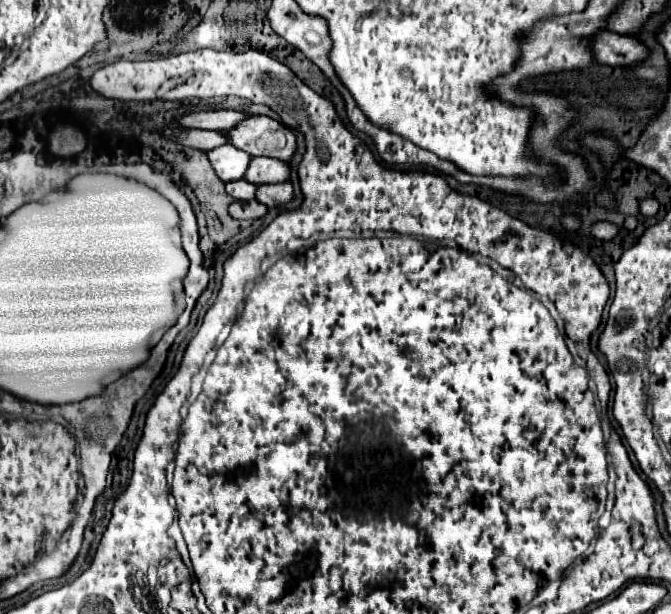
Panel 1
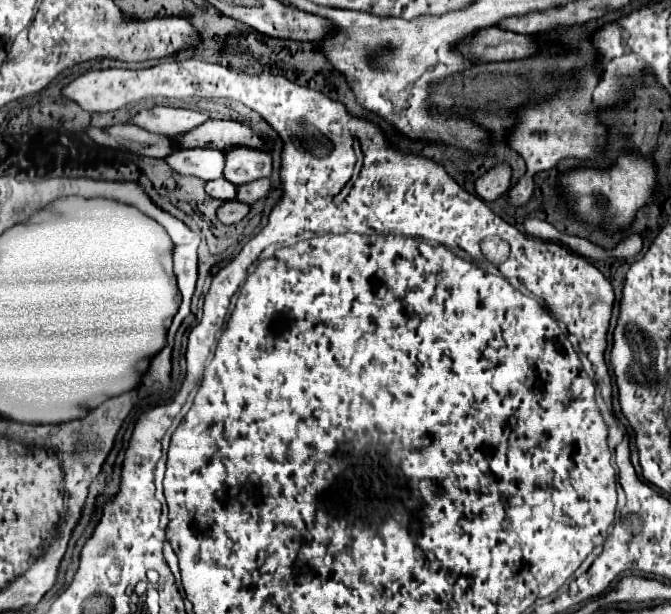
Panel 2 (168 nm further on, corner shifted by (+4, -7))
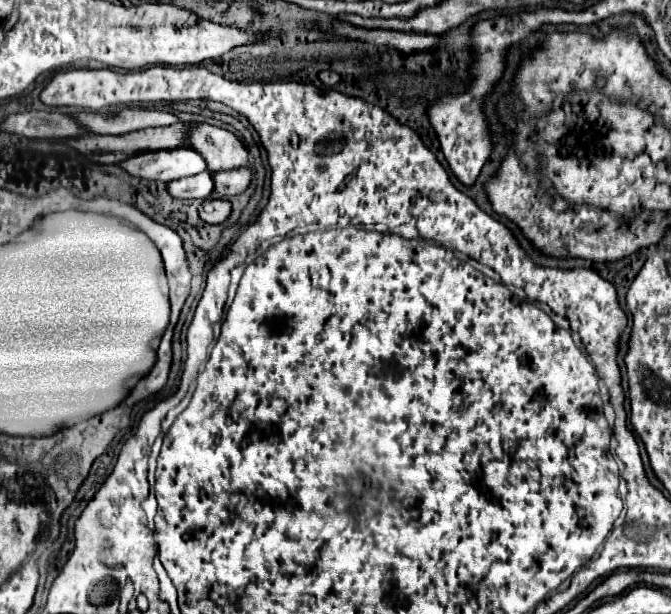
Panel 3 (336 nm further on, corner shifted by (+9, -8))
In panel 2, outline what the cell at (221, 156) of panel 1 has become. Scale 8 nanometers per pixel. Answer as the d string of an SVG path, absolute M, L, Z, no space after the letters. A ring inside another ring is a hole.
M178 149L164 157L166 165L178 175L190 175L204 181L220 179L224 171L224 153L218 149Z

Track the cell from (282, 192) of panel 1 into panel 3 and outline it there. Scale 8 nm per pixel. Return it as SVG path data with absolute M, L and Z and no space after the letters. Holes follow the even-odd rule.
M239 168L237 172L217 172L215 178L215 192L219 196L237 196L245 192L251 184L251 170Z

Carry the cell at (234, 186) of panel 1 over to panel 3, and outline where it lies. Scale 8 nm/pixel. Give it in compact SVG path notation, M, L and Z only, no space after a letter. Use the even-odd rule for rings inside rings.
M201 172L201 176L189 176L169 184L169 194L175 198L209 198L213 194L213 174Z

